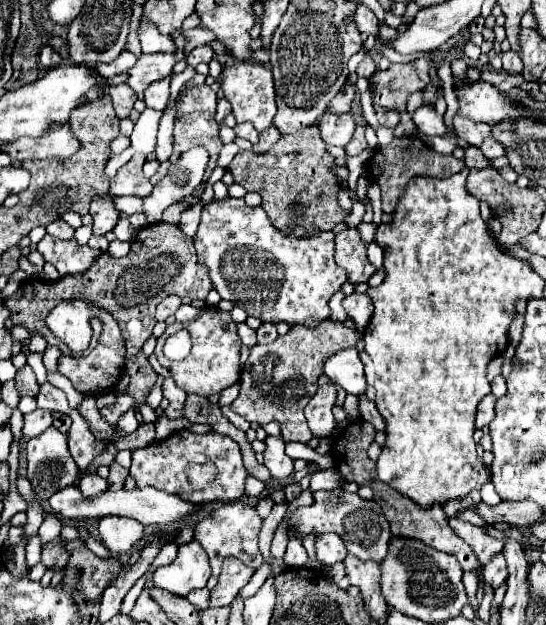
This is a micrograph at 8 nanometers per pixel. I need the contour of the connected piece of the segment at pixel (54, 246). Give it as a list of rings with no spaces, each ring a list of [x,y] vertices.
[[[45,236],[37,250],[43,254],[45,262],[51,262],[61,276],[81,274],[89,270],[89,266],[103,254],[101,250],[93,250],[89,246],[77,244],[75,238],[71,240],[57,240],[53,236]]]

